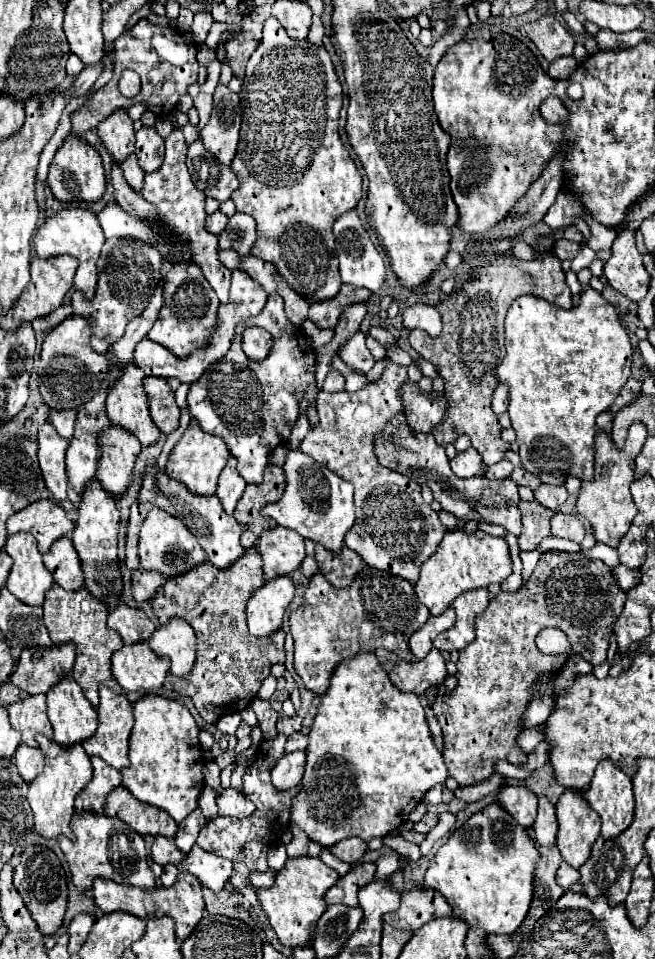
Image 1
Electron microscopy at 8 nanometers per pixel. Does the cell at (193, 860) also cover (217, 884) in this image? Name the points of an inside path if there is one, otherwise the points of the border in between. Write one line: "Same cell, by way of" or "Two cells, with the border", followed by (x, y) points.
Same cell, by way of (204, 870)

